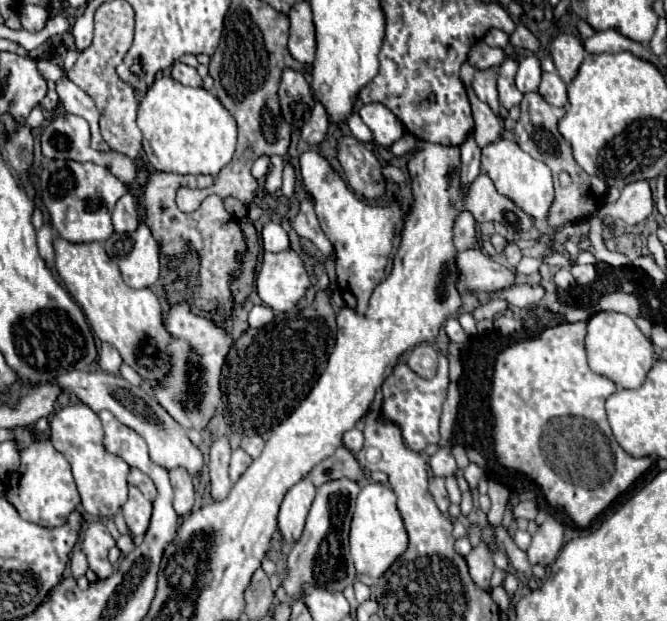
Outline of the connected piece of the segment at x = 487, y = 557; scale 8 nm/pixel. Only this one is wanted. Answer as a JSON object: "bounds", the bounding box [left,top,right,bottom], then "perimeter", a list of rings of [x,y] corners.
{"bounds":[465,544,493,590],"perimeter":[[[479,544],[477,548],[471,550],[469,556],[465,556],[467,564],[469,564],[469,574],[473,578],[473,582],[481,588],[481,590],[491,590],[489,588],[489,580],[493,574],[493,562],[491,562],[491,550],[485,544]]]}

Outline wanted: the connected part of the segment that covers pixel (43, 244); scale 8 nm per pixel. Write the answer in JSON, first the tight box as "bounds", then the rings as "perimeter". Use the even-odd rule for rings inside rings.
{"bounds":[37,220,53,268],"perimeter":[[[45,220],[43,228],[37,232],[37,244],[43,260],[47,262],[49,268],[53,268],[53,230],[49,226],[49,220]]]}

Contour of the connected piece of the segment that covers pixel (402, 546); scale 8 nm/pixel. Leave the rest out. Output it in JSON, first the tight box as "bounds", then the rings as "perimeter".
{"bounds":[349,482,407,578],"perimeter":[[[371,482],[361,488],[349,534],[349,550],[355,562],[357,576],[365,574],[371,578],[381,578],[385,570],[407,550],[407,532],[395,502],[395,492],[385,484]]]}

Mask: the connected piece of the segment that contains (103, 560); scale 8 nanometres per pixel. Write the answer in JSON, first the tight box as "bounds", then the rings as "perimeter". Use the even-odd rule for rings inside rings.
{"bounds":[81,522,115,578],"perimeter":[[[91,522],[89,528],[83,534],[83,542],[81,548],[87,554],[89,560],[89,568],[99,576],[99,578],[109,578],[113,568],[111,562],[107,560],[107,552],[115,546],[113,536],[109,534],[109,530],[105,528],[103,522]]]}

